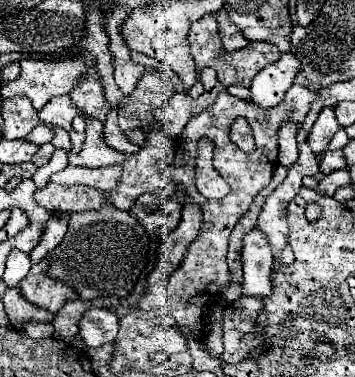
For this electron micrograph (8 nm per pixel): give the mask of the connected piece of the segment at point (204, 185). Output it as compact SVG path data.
M210 139L198 141L198 159L196 159L196 189L208 199L222 199L230 193L228 183L212 167L214 143Z

